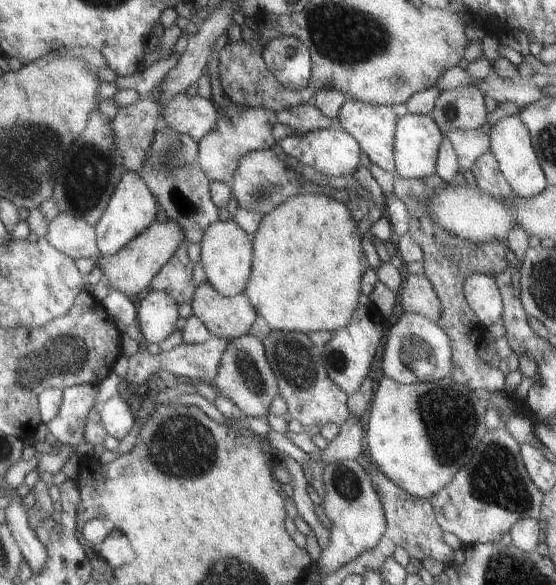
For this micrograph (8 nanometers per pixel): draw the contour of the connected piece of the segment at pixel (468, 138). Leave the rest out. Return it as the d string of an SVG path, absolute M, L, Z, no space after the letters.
M487 122L481 128L475 130L447 130L442 132L443 139L449 140L457 154L461 171L469 170L474 166L475 160L484 152L491 150L489 132L493 126L487 126Z

